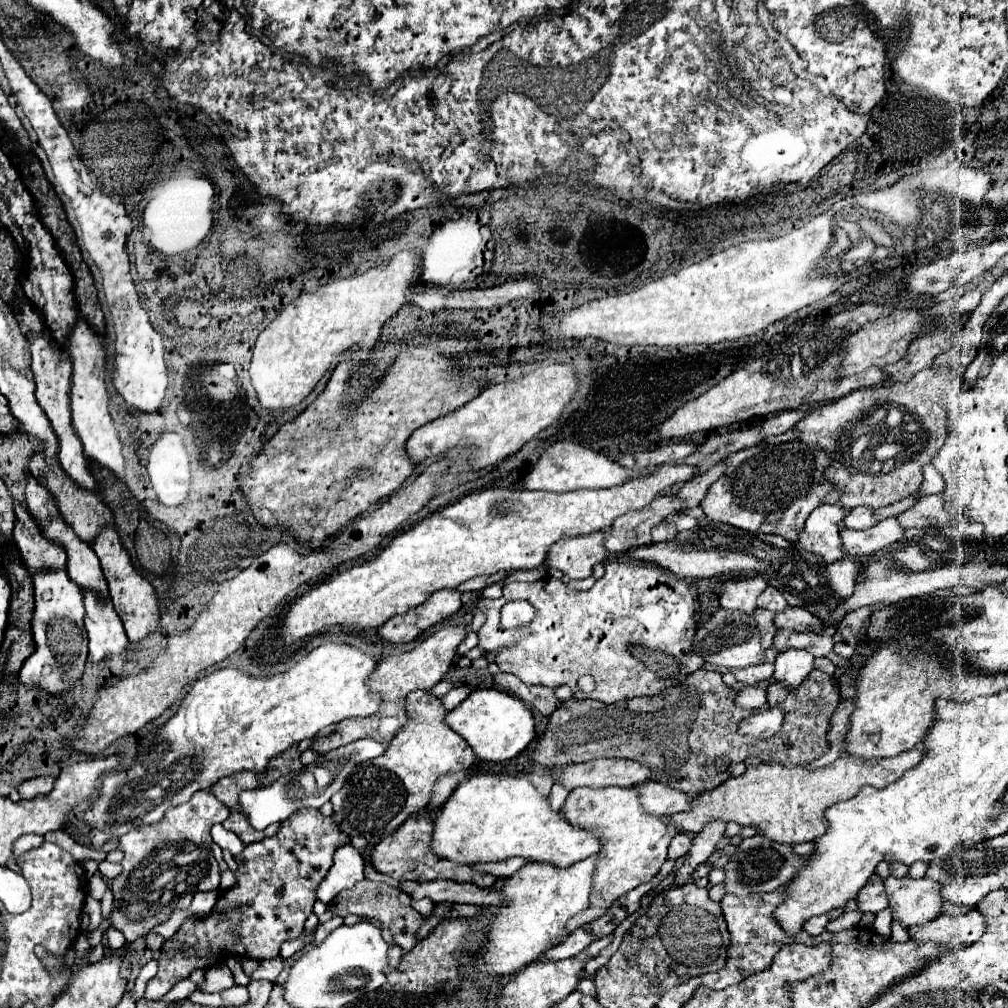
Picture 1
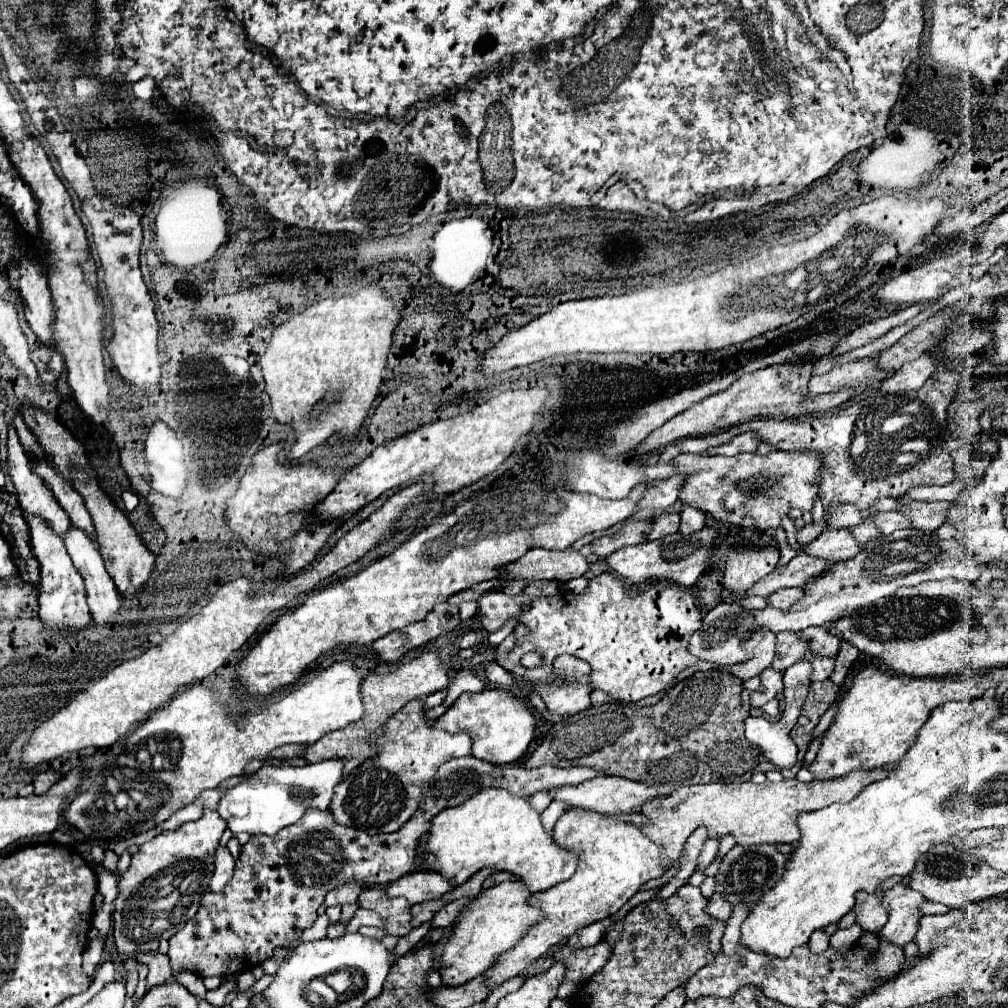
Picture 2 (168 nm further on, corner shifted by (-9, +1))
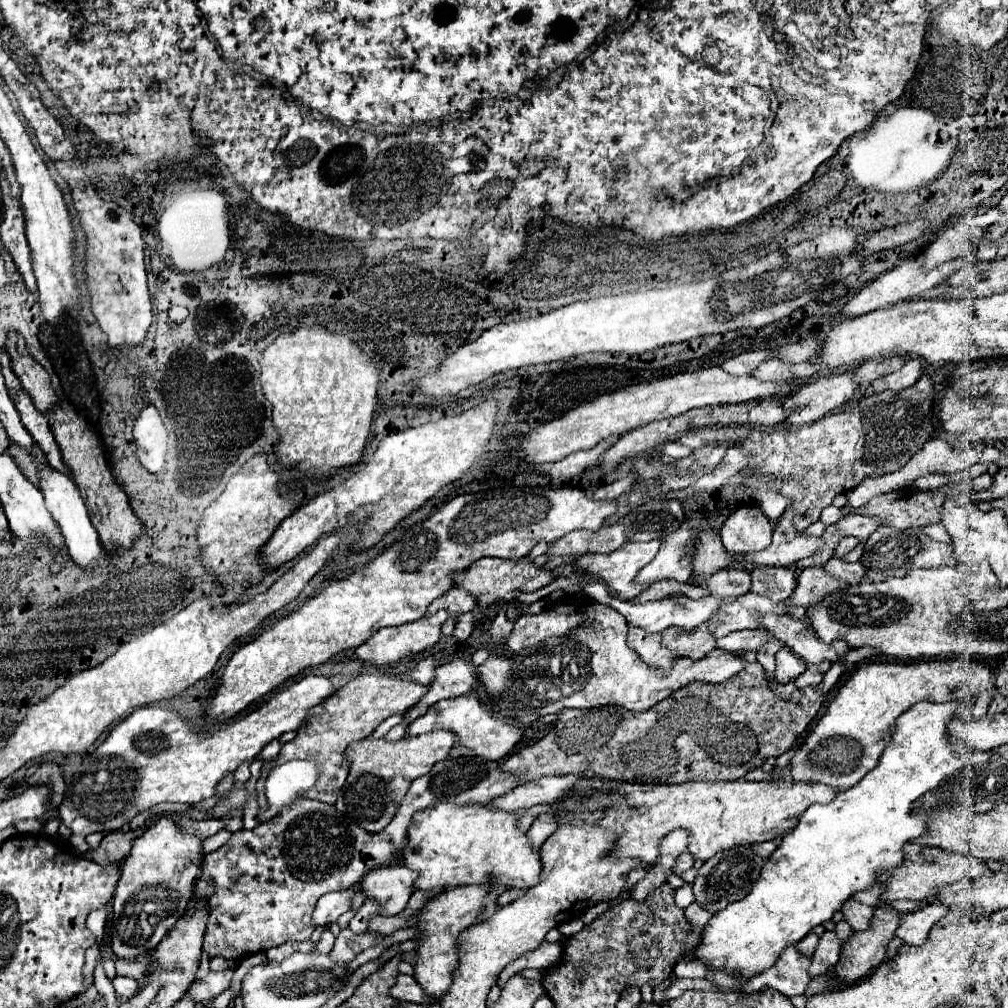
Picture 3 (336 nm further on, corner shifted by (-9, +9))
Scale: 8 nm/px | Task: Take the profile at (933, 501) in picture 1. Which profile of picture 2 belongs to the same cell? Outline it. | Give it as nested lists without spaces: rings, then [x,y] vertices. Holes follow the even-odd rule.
[[[881,512],[881,514],[877,514],[877,530],[881,532],[881,534],[891,534],[891,532],[895,532],[895,530],[899,530],[899,528],[909,528],[911,524],[909,524],[909,518],[905,516],[905,514],[899,514],[899,512]]]

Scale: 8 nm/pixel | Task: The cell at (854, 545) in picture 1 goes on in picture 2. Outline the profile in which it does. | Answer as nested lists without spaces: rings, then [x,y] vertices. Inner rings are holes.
[[[847,528],[841,530],[823,530],[819,538],[803,546],[803,552],[809,556],[825,558],[827,562],[839,562],[859,554],[859,546]]]

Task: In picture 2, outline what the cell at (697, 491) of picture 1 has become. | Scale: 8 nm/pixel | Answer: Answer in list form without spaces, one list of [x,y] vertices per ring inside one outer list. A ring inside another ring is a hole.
[[[681,514],[681,528],[679,534],[681,536],[689,536],[699,532],[705,526],[705,514]]]

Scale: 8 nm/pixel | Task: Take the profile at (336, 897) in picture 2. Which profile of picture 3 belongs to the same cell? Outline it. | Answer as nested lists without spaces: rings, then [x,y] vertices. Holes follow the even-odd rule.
[[[339,890],[339,892],[329,892],[321,896],[313,912],[313,924],[329,926],[331,922],[335,922],[343,912],[351,910],[353,896],[355,896],[355,890]]]

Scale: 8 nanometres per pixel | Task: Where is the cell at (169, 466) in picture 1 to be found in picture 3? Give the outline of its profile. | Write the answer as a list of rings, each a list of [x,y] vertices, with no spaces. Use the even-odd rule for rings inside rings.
[[[147,406],[139,414],[133,436],[137,442],[137,458],[143,464],[143,468],[151,474],[159,474],[167,464],[169,434],[155,406]]]

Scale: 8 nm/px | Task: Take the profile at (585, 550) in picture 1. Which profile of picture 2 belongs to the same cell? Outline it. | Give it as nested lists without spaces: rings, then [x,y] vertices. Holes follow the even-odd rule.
[[[533,548],[529,554],[519,558],[517,562],[511,562],[501,570],[499,580],[561,580],[567,582],[571,578],[583,576],[589,570],[589,564],[581,552],[565,550],[543,550]]]

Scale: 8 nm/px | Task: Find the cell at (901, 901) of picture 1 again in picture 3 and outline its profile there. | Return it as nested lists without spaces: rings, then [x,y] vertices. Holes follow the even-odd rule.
[[[881,902],[879,908],[875,908],[875,916],[873,916],[871,928],[869,930],[861,930],[861,932],[853,932],[849,942],[843,944],[841,960],[835,964],[837,976],[841,980],[845,980],[845,982],[855,982],[859,978],[865,978],[873,968],[877,968],[887,958],[889,942],[893,940],[895,930],[897,930],[899,924],[901,924],[901,912],[897,912],[889,902]]]

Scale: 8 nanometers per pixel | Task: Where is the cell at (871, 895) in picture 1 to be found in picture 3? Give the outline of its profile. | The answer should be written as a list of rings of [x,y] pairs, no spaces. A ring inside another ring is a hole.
[[[849,898],[843,906],[843,918],[851,924],[853,930],[867,930],[871,926],[871,918],[873,918],[873,906],[867,906],[867,904],[861,904],[853,898]]]

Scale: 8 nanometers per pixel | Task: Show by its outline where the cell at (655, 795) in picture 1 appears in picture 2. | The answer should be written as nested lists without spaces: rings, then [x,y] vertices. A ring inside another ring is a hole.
[[[597,776],[591,778],[589,782],[581,782],[577,786],[559,786],[559,790],[549,792],[553,800],[565,802],[567,806],[579,806],[587,810],[597,810],[601,814],[631,814],[639,812],[645,802],[657,796],[655,786],[647,786],[641,782],[633,782],[627,778],[617,778],[617,776]]]

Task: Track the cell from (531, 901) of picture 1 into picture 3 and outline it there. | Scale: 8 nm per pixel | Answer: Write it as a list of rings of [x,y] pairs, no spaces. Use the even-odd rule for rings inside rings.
[[[459,886],[459,888],[449,888],[437,898],[433,898],[423,910],[421,910],[421,920],[417,928],[423,932],[421,936],[421,948],[417,950],[417,962],[415,962],[415,978],[421,982],[421,988],[431,996],[437,998],[445,994],[453,982],[453,972],[459,962],[459,936],[485,922],[485,906],[483,900],[487,898],[489,888],[487,886]]]

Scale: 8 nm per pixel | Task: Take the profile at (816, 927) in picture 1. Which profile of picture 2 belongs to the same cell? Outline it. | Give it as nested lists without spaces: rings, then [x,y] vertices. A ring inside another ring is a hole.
[[[817,930],[817,932],[811,934],[811,940],[809,940],[807,946],[809,946],[809,950],[813,954],[821,954],[821,952],[825,952],[829,948],[829,936],[823,930]]]

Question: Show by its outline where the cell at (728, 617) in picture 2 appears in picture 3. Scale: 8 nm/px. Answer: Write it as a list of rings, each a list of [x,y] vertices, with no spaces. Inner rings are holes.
[[[707,620],[703,626],[691,632],[681,632],[679,628],[667,628],[663,632],[663,646],[677,652],[679,656],[701,660],[709,656],[711,650],[715,650],[715,636],[711,634],[711,622],[715,620]]]

